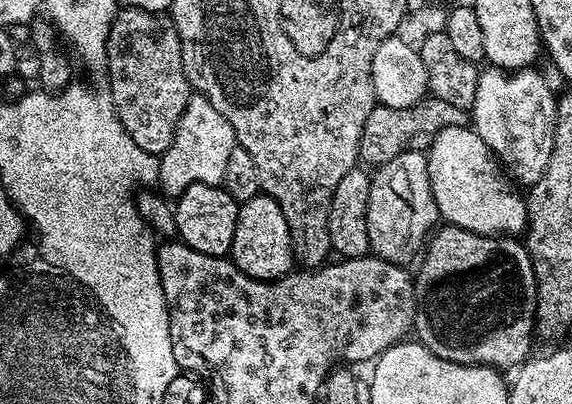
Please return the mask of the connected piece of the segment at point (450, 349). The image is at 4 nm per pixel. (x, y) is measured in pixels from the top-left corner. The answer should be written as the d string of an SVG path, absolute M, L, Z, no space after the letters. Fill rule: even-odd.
M444 225L427 240L426 250L419 263L420 272L415 272L414 275L414 335L422 346L430 349L430 353L462 365L497 369L519 368L533 354L532 339L534 340L536 329L536 274L532 268L532 259L528 256L528 248L519 238L483 235L470 229Z

